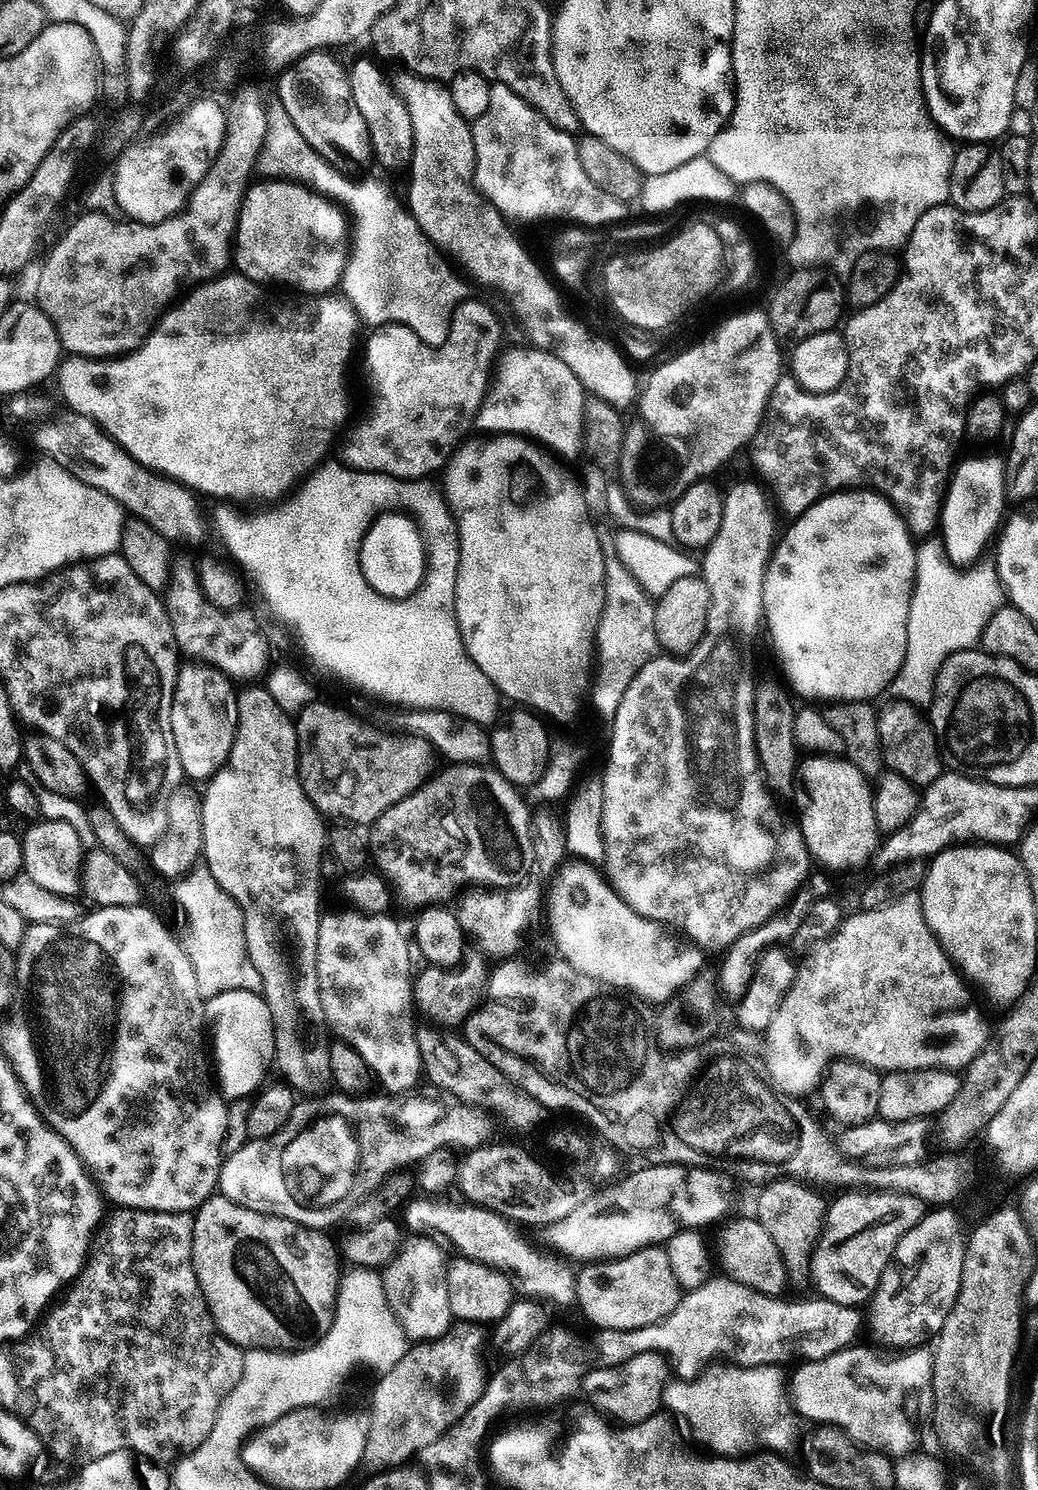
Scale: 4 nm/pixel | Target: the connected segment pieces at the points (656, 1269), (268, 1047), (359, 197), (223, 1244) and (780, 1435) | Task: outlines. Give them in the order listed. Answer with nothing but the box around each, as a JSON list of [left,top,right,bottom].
[[574,1245,682,1330],[206,990,275,1100],[327,178,469,347],[192,1196,342,1350],[663,1364,801,1458]]

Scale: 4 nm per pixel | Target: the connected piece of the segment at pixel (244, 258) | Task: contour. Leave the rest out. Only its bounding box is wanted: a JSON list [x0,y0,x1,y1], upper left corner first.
[234,179,324,280]

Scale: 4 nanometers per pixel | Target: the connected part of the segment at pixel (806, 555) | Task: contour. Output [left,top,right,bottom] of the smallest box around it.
[764,490,916,702]

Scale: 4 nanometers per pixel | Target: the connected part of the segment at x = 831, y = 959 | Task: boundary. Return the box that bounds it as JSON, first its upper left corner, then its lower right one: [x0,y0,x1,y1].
[762,892,990,1097]

